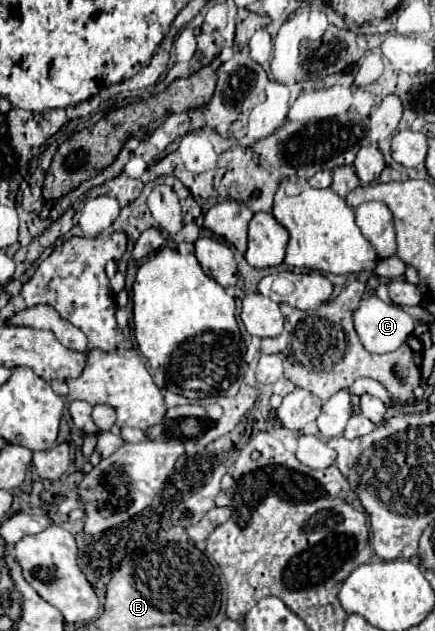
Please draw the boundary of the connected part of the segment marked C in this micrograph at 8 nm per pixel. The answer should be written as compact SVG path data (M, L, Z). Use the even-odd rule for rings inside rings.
M364 296L354 312L354 328L362 346L370 352L394 352L410 334L414 334L414 320L400 306L384 304L378 296Z

